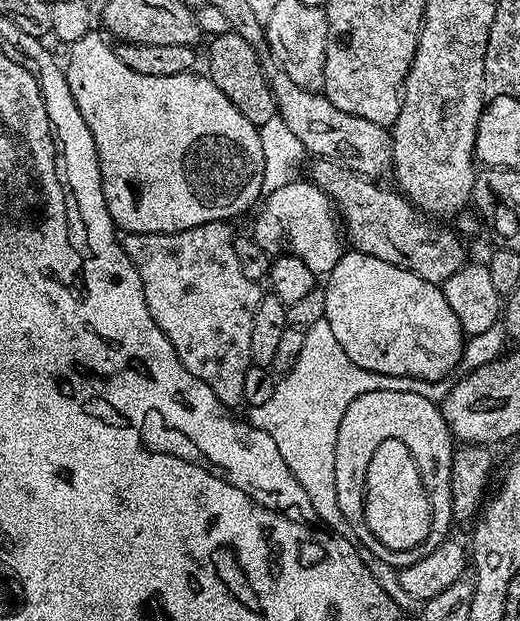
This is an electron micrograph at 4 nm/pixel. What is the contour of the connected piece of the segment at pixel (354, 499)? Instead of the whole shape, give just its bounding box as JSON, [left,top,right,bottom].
[334,391,454,570]

